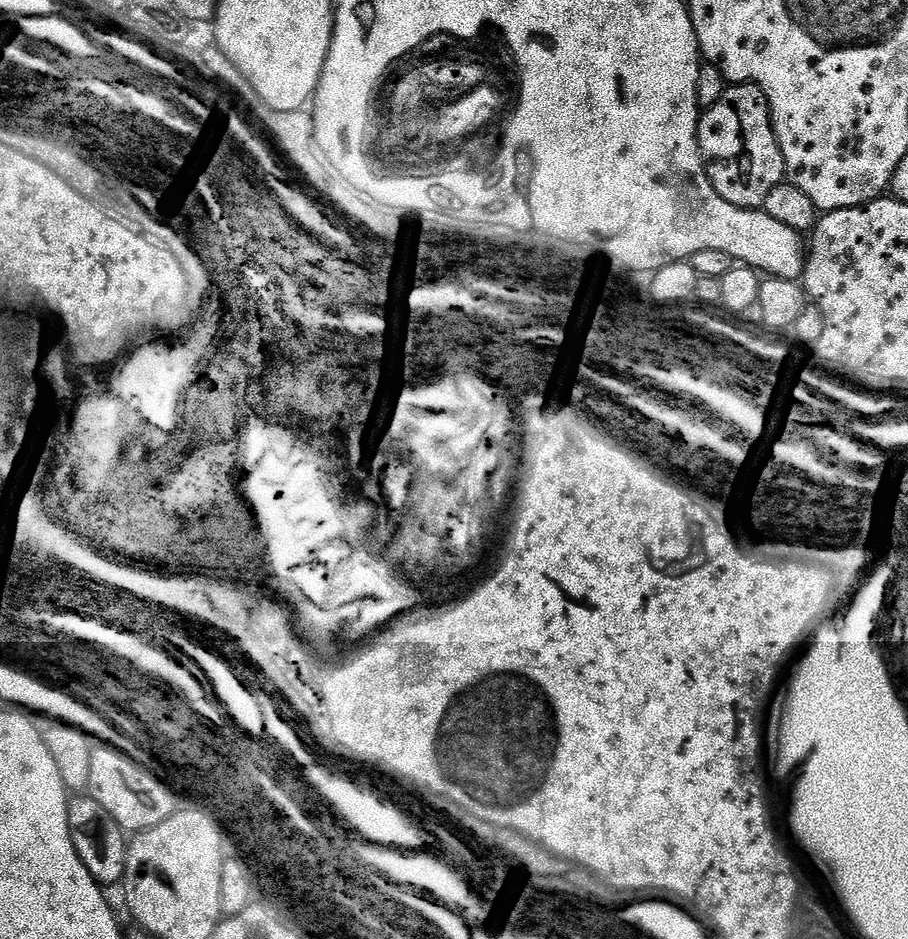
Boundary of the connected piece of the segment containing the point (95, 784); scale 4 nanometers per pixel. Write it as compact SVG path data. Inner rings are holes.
M96 746L91 751L87 791L125 833L139 834L158 826L178 810L177 793L153 772L147 772L142 765L122 754L119 747Z

